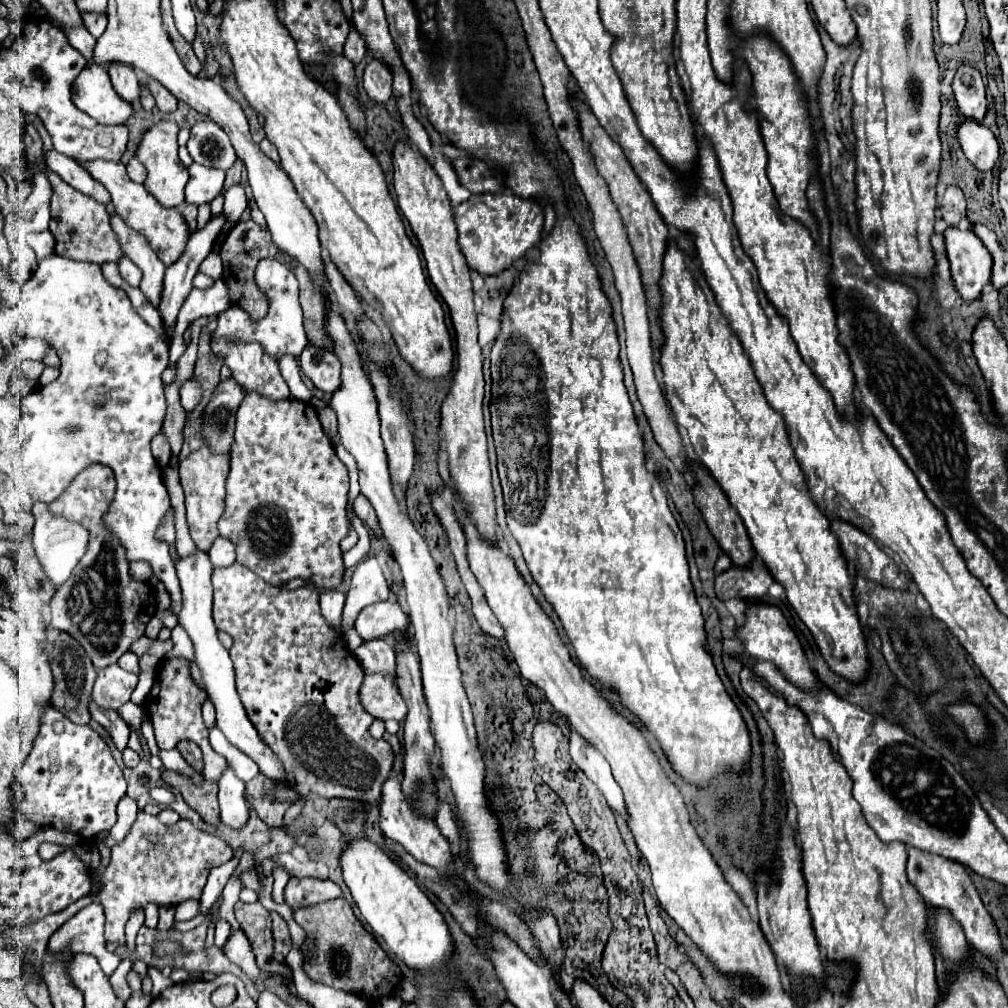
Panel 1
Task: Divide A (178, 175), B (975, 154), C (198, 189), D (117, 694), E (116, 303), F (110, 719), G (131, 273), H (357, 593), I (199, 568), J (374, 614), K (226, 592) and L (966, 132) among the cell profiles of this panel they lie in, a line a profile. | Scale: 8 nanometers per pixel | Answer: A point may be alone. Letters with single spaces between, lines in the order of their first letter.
A
B L
C
D
E
F
G
H
I
J
K

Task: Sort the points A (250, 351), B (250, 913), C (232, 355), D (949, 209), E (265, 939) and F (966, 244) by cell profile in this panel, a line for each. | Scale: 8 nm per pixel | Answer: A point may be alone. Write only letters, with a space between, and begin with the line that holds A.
A C
B E
D
F

